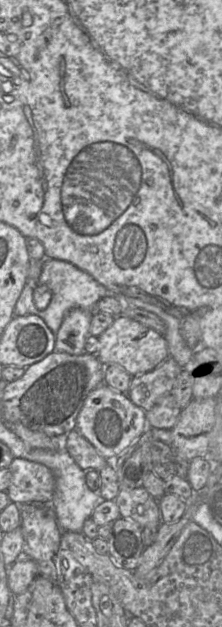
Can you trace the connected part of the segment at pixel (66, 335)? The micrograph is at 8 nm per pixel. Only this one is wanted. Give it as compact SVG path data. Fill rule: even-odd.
M80 308L71 309L63 318L56 333L54 352L65 352L72 355L85 353L84 346L90 335L90 322L95 311Z

